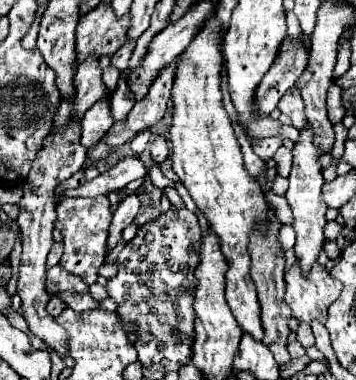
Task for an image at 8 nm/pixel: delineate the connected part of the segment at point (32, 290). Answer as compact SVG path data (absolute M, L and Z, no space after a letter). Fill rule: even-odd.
M66 126L56 132L52 132L46 140L44 146L40 148L36 160L32 162L32 170L26 178L26 186L30 190L24 190L24 198L20 200L20 216L16 218L20 232L22 232L22 260L20 260L20 278L18 278L18 288L16 292L22 298L22 310L24 318L30 326L30 330L42 338L50 348L56 352L66 354L66 330L56 324L52 316L46 314L46 304L48 304L48 294L46 294L46 256L52 248L52 228L56 220L56 200L52 198L56 184L62 180L70 178L74 172L82 168L86 160L86 148L80 146L80 126Z

